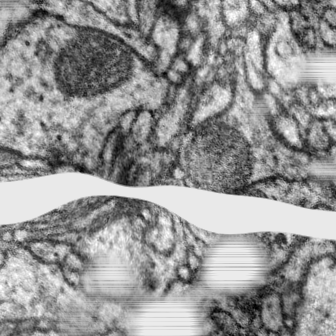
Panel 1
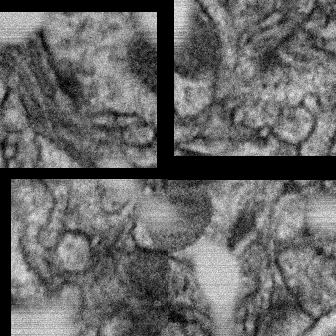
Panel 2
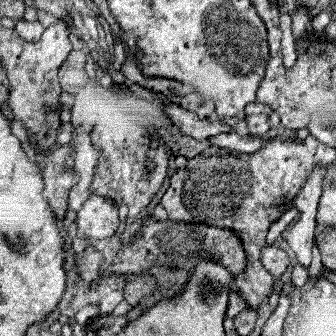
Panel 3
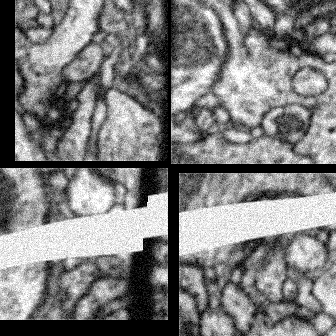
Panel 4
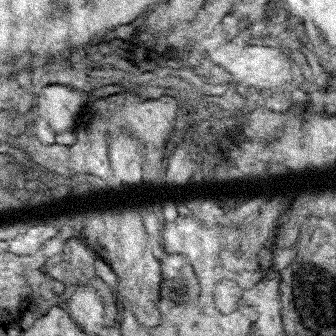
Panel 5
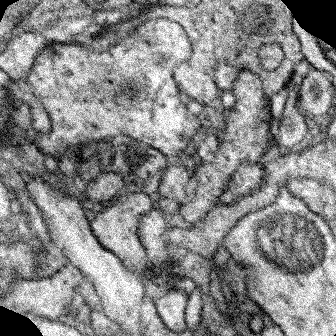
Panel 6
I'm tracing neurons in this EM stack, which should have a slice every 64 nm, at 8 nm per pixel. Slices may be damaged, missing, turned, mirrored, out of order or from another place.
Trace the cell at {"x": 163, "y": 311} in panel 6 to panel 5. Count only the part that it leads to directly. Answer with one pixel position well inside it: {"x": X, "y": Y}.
{"x": 63, "y": 108}

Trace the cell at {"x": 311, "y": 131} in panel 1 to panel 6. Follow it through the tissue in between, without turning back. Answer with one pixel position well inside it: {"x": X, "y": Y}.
{"x": 321, "y": 199}

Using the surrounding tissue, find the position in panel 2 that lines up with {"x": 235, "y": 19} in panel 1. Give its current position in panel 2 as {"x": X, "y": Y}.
{"x": 291, "y": 129}

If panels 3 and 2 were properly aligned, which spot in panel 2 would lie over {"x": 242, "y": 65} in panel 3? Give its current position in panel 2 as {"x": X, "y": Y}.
{"x": 199, "y": 68}

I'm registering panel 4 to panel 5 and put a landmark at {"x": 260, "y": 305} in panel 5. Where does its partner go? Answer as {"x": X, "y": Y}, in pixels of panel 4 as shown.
{"x": 323, "y": 50}

